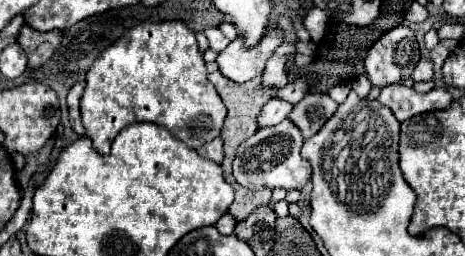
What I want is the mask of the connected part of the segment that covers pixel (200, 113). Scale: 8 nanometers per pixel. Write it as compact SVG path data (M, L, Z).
M164 21L136 25L134 29L124 33L116 43L106 47L86 73L86 89L80 103L86 137L92 139L92 145L100 155L108 155L114 137L124 127L138 121L150 121L166 127L184 145L192 149L202 147L204 143L220 135L222 123L226 119L224 103L220 101L220 95L216 93L214 85L206 79L206 75L206 63L202 59L202 53L198 51L196 35L192 29L186 27L186 23Z

